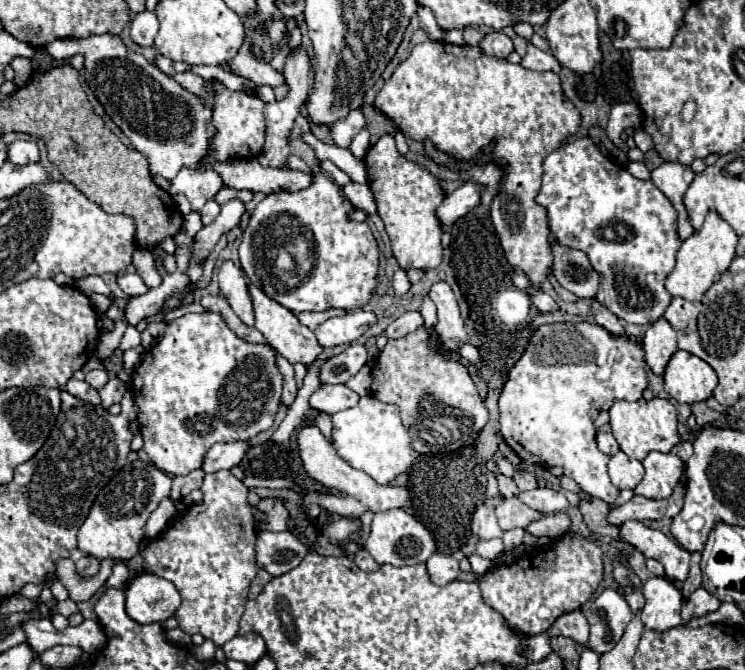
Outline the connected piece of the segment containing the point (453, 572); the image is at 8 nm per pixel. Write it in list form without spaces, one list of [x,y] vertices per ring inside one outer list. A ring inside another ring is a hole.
[[[433,554],[427,560],[427,570],[431,574],[431,580],[439,586],[453,582],[459,576],[459,562],[453,556],[445,556],[445,554]]]

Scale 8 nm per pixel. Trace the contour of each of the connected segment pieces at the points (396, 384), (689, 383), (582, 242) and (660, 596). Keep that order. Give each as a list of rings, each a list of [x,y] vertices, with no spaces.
[[[425,326],[417,328],[415,332],[411,332],[403,338],[387,342],[385,350],[379,354],[377,364],[373,368],[371,392],[377,400],[399,406],[403,426],[411,434],[413,448],[419,454],[455,452],[459,448],[471,446],[477,440],[483,426],[487,424],[487,420],[489,420],[489,412],[487,412],[487,408],[485,408],[485,404],[483,404],[483,400],[477,392],[477,386],[471,380],[467,368],[459,360],[441,352],[441,348],[433,342],[431,332]]]
[[[677,350],[673,354],[663,378],[665,390],[677,402],[685,404],[695,404],[711,398],[717,386],[717,374],[713,368],[685,350]]]
[[[583,136],[583,138],[577,138],[573,142],[565,142],[561,144],[557,150],[553,150],[545,162],[543,162],[543,184],[541,184],[541,190],[539,194],[535,196],[535,202],[539,206],[543,206],[547,210],[547,220],[549,220],[549,230],[553,234],[553,238],[559,242],[559,244],[565,244],[569,248],[577,248],[577,250],[583,250],[591,262],[591,266],[599,272],[601,276],[601,286],[599,286],[599,292],[597,292],[597,300],[599,304],[603,304],[607,310],[611,310],[617,318],[625,320],[625,322],[633,322],[633,324],[651,324],[655,320],[659,320],[663,316],[663,312],[667,310],[669,302],[671,302],[671,294],[665,290],[665,278],[669,276],[669,272],[675,268],[675,254],[681,246],[681,240],[677,236],[677,212],[673,208],[673,204],[669,202],[669,198],[651,182],[651,180],[639,180],[635,176],[631,176],[623,166],[611,162],[607,156],[601,154],[601,150],[595,146],[595,142],[589,138],[589,136]]]
[[[653,576],[643,584],[645,608],[641,612],[641,620],[645,628],[655,632],[665,632],[681,624],[681,592],[667,582],[667,578]]]

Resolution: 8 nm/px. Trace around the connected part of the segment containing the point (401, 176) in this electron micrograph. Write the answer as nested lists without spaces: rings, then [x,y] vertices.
[[[385,134],[373,144],[365,156],[367,182],[377,198],[379,216],[385,222],[385,230],[391,238],[393,254],[401,268],[423,268],[431,270],[441,264],[441,234],[443,226],[437,218],[437,208],[445,198],[439,180],[429,170],[421,168],[415,162],[409,162],[403,154],[397,152],[395,140],[391,134]]]

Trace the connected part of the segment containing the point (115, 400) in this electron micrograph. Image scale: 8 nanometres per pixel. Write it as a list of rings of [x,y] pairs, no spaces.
[[[111,378],[111,380],[99,390],[101,406],[103,406],[105,410],[109,410],[113,404],[119,404],[121,398],[123,398],[123,394],[125,394],[125,390],[127,390],[125,382],[121,382],[119,378]]]

